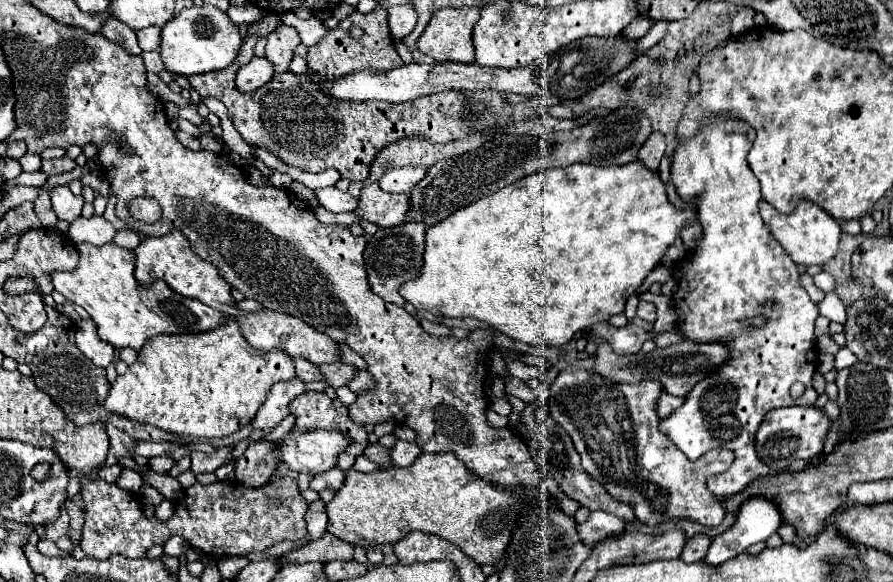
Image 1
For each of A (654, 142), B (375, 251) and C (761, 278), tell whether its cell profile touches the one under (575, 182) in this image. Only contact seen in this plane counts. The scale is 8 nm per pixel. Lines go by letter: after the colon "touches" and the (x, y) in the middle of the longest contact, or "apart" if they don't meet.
A: touches (645, 166)
B: touches (420, 270)
C: touches (694, 208)

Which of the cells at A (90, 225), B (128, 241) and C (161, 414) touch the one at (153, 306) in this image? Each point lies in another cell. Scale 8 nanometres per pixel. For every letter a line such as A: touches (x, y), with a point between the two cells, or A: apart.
A: touches (94, 244)
B: touches (122, 247)
C: touches (183, 333)

